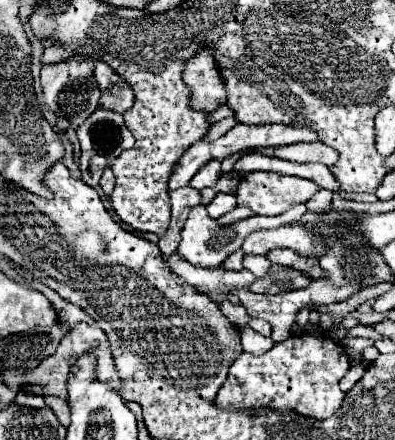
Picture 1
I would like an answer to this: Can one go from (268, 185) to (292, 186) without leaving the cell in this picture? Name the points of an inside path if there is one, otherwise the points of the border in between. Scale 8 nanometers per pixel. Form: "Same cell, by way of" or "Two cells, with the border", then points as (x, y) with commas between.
Same cell, by way of (280, 187)

